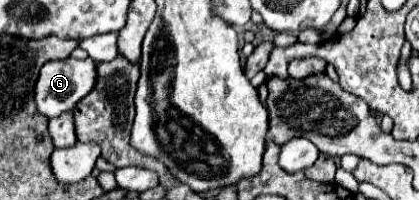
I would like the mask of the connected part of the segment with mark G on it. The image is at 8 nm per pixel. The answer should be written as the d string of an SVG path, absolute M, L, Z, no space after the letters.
M65 58L65 60L53 60L43 64L37 84L35 84L35 104L37 112L45 118L55 118L61 116L67 110L73 110L75 104L91 92L95 84L95 62L91 58L87 60L75 60L75 58Z

